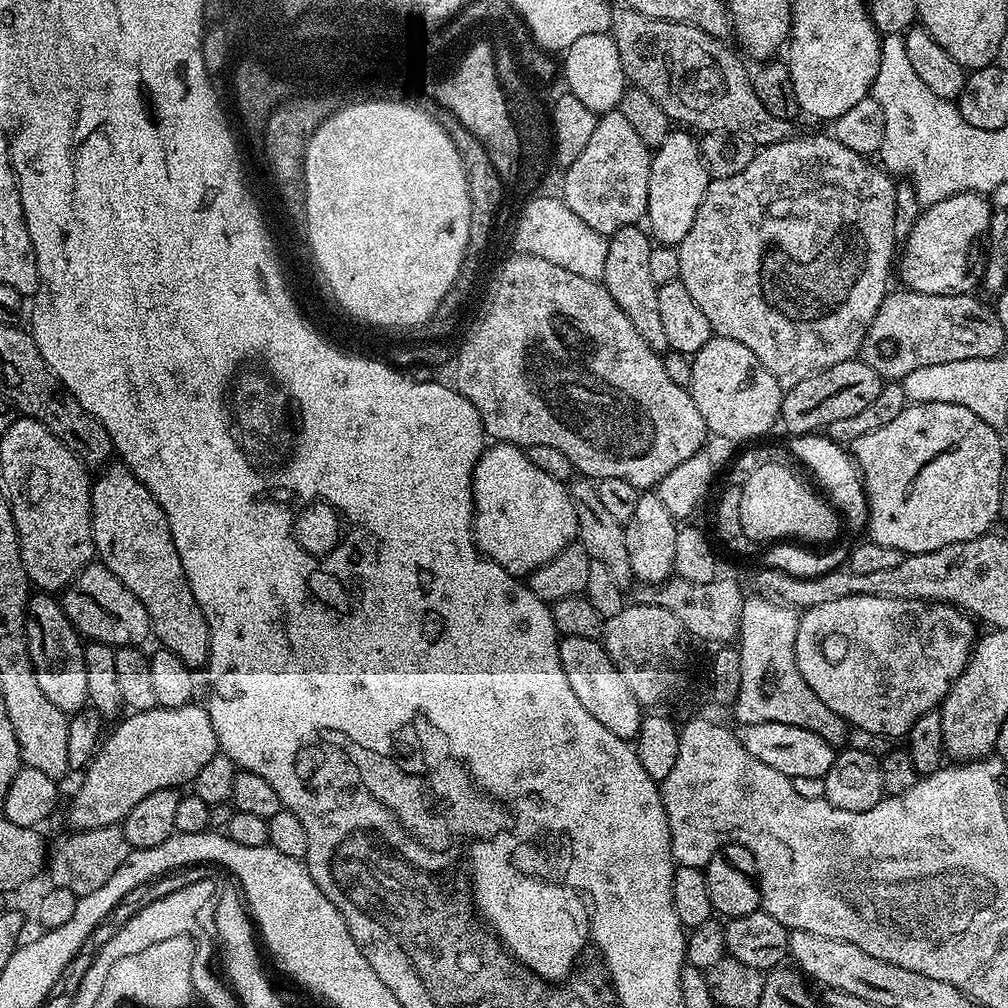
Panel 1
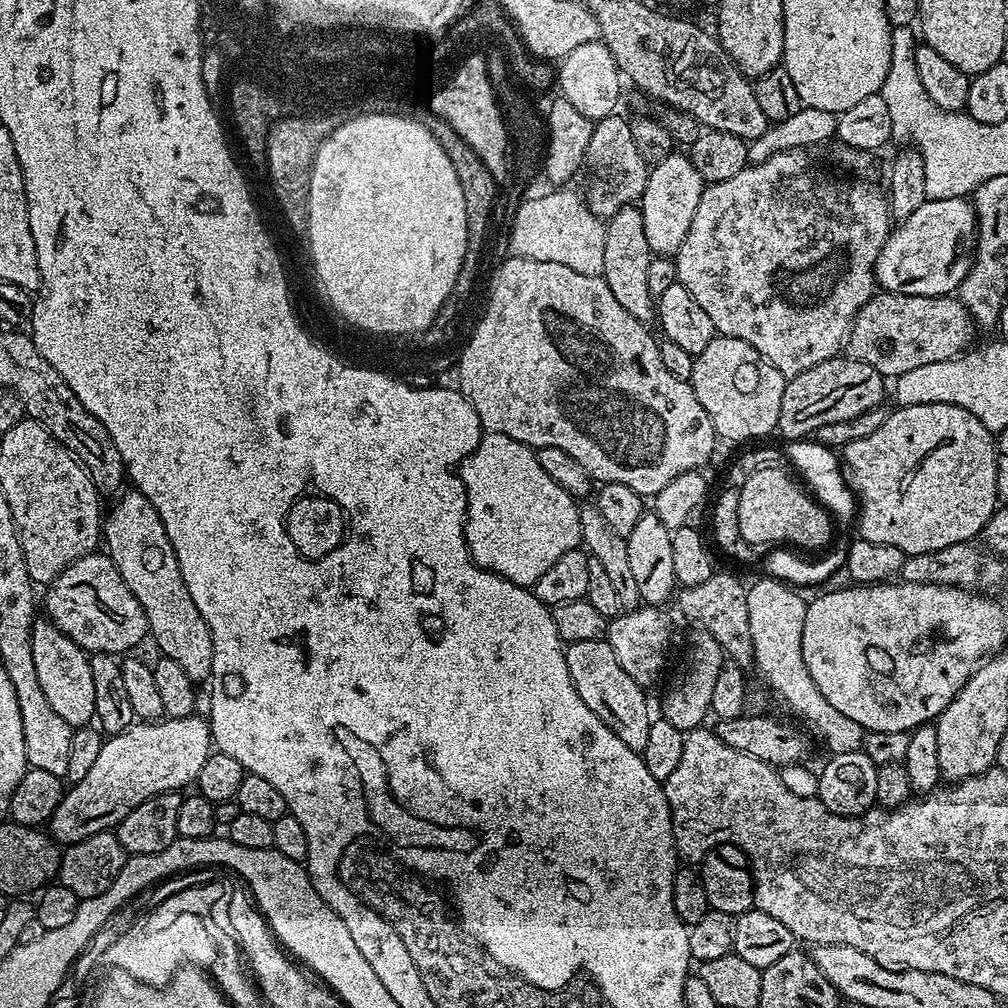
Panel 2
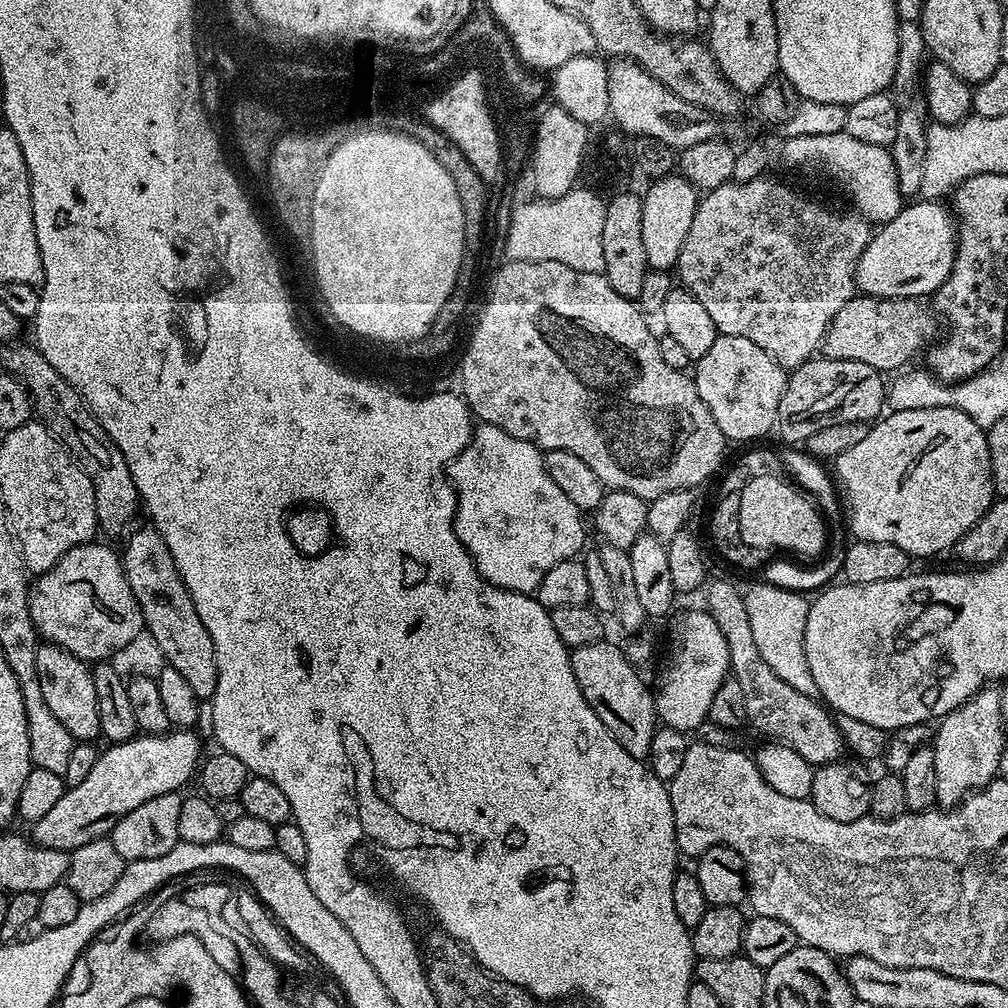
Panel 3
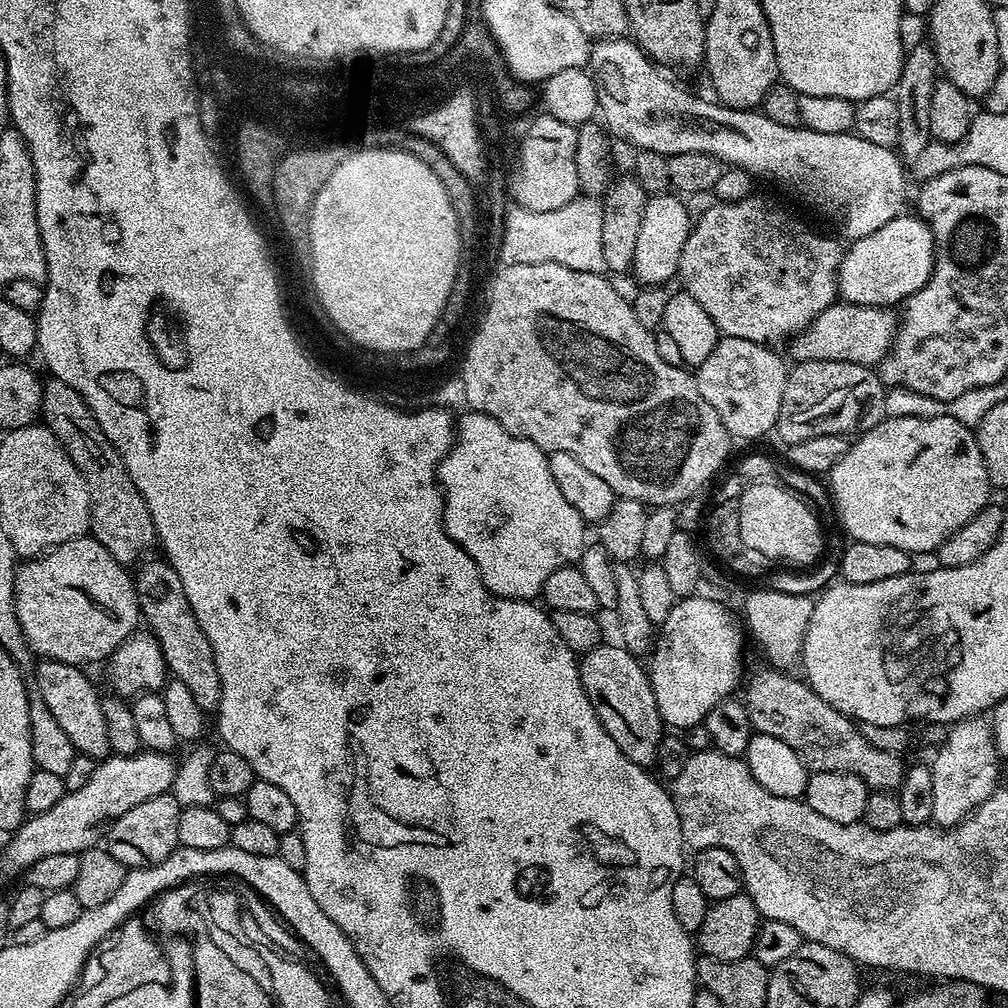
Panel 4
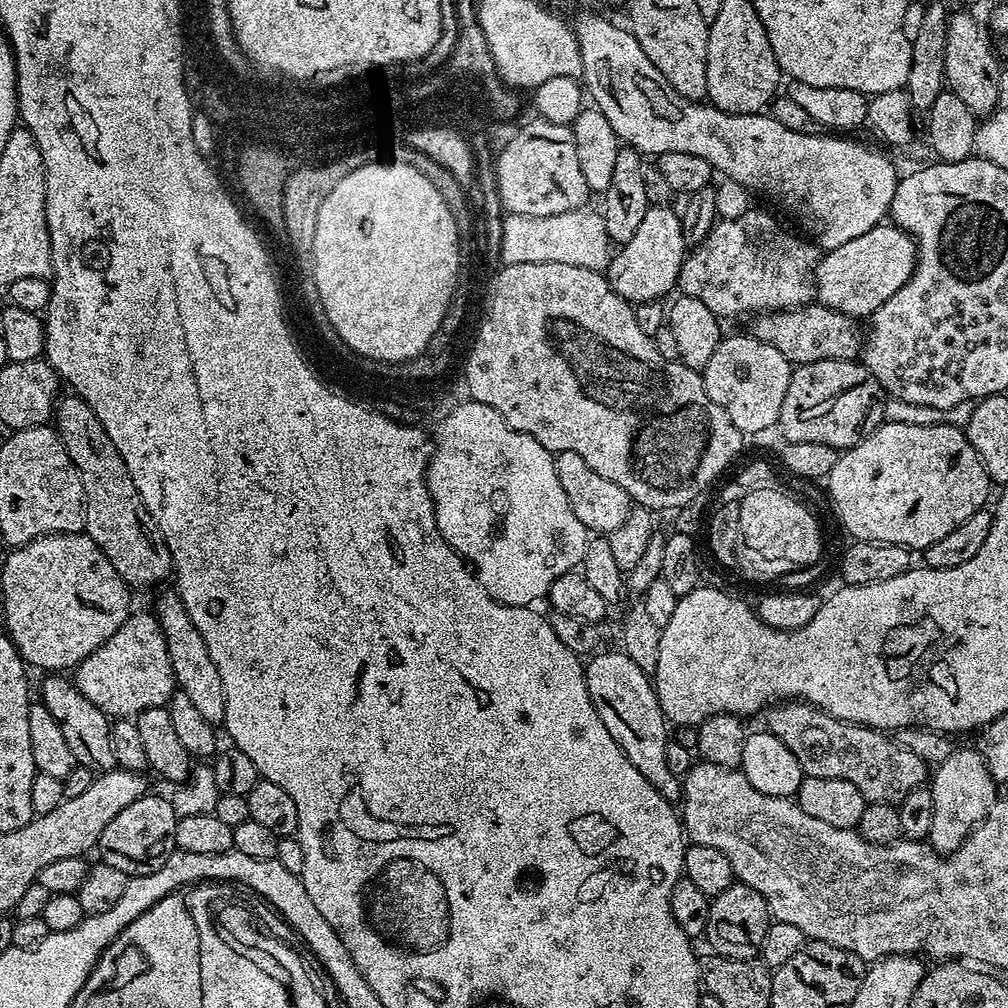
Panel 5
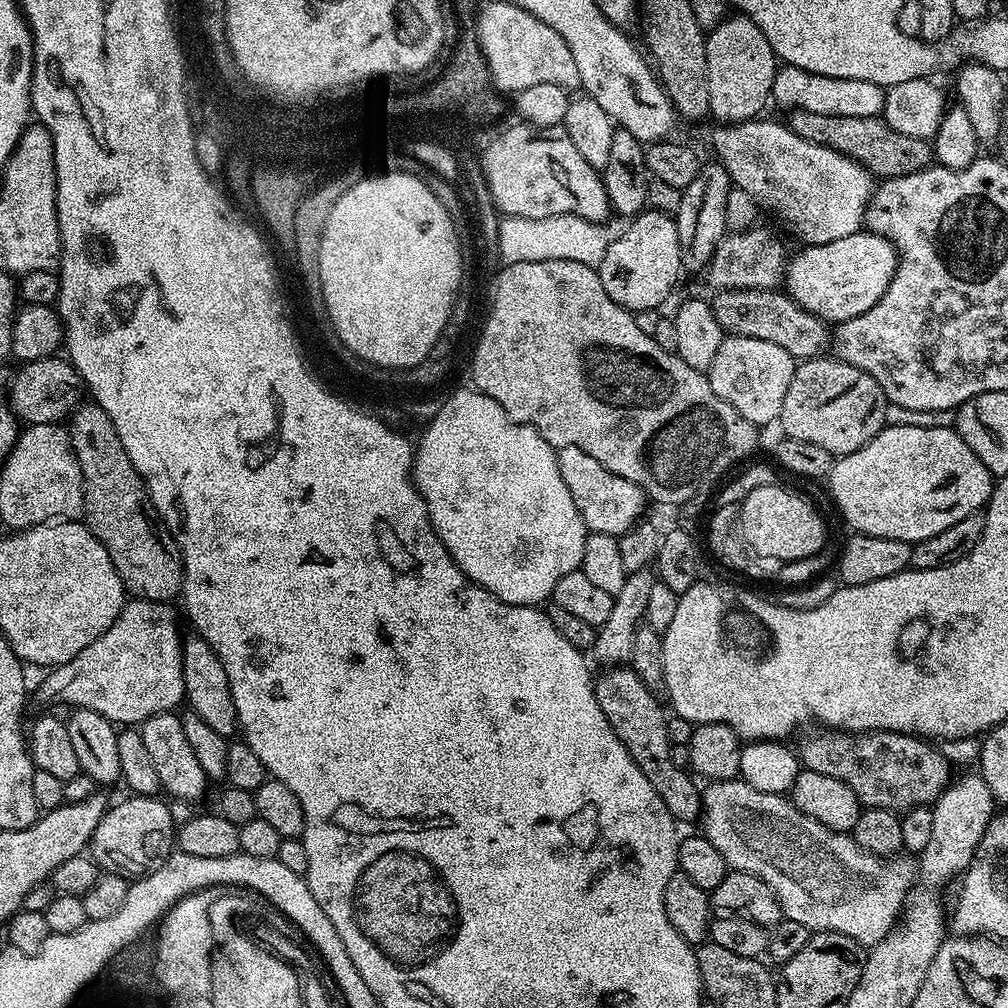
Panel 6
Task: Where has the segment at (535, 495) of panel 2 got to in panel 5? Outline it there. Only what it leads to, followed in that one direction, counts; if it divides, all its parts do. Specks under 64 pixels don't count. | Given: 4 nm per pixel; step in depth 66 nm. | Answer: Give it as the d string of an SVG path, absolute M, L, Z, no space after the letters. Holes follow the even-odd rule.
M468 405L468 408L461 408L460 412L457 412L456 416L452 416L445 424L445 432L441 433L440 452L437 452L435 463L432 464L428 493L434 506L436 529L442 534L442 538L446 538L450 547L458 555L464 557L476 579L486 590L486 594L490 594L490 598L494 598L506 606L526 608L535 605L537 603L535 600L543 601L548 595L550 586L554 586L554 582L558 578L562 578L562 574L573 571L583 561L584 552L588 549L589 530L586 526L582 526L582 522L578 522L578 514L574 514L574 510L566 498L566 490L562 490L562 482L558 482L555 455L548 452L546 446L542 446L542 442L538 442L530 434L514 430L508 423L501 422L495 413L489 412L487 408L481 408L479 405Z

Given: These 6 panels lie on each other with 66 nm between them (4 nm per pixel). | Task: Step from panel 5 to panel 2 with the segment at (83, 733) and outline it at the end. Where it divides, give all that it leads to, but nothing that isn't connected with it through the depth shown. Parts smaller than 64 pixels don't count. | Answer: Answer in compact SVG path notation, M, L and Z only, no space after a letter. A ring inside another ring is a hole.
M47 618L33 619L32 645L34 670L38 674L39 684L42 685L42 694L46 694L50 707L73 730L89 727L96 718L94 677L90 674L89 653L79 648L69 636L62 634L62 630L58 630L58 626L54 626L54 622Z

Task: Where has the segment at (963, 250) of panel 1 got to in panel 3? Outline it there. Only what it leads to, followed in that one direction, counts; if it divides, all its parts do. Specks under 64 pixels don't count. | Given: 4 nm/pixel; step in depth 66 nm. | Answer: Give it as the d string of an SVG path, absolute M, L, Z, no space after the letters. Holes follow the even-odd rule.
M923 198L905 203L893 220L875 229L856 267L856 286L863 295L891 300L928 298L944 285L956 261L958 224L942 205Z

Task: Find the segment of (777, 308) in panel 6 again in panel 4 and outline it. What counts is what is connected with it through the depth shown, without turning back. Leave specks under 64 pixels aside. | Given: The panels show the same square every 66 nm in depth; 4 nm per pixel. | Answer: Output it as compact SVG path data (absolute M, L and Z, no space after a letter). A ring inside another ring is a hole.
M834 302L791 337L793 361L850 362L877 365L884 359L894 335L894 316L887 307Z

